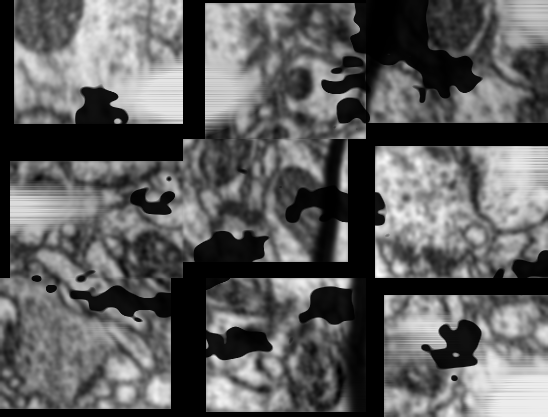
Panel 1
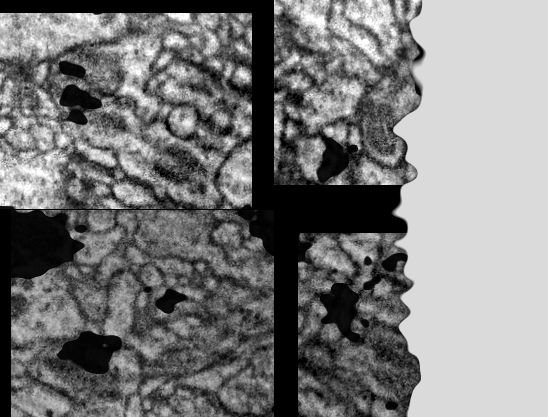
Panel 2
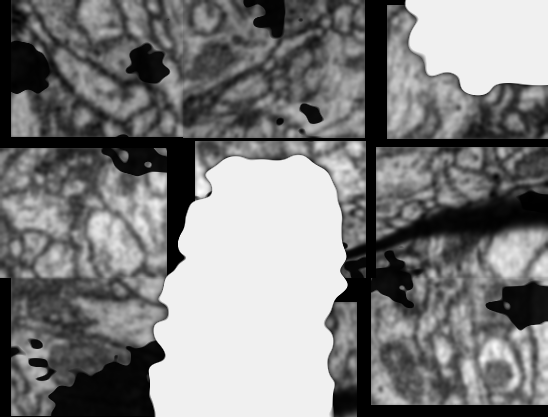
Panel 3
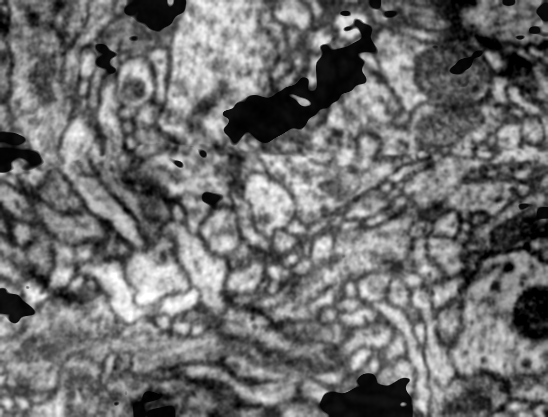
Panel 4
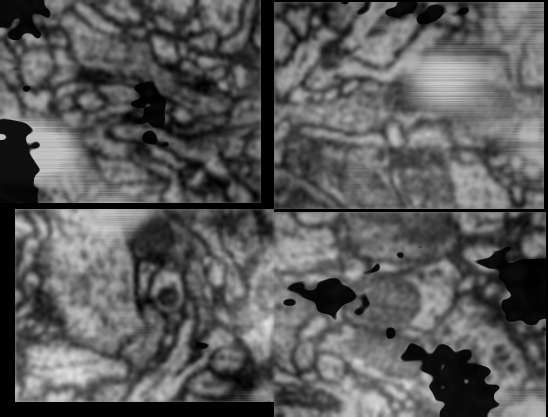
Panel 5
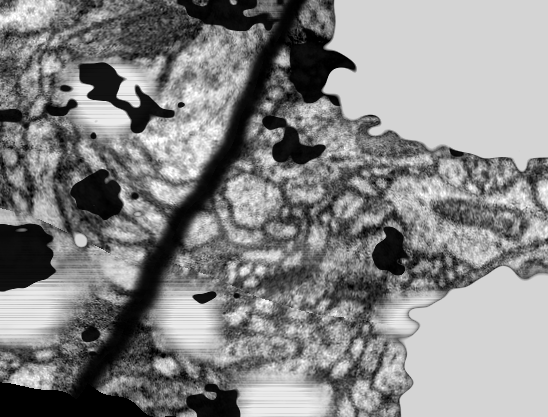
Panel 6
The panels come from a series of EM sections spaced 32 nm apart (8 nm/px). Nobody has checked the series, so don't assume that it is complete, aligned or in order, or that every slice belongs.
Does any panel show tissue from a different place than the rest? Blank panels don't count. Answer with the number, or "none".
1

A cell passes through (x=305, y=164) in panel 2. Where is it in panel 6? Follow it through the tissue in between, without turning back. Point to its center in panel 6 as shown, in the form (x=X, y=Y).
(x=196, y=228)

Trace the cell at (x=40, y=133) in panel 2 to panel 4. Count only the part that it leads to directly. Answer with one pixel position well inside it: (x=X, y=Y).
(x=508, y=138)

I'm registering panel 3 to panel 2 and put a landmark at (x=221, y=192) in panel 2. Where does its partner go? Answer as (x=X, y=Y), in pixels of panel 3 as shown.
(x=142, y=264)

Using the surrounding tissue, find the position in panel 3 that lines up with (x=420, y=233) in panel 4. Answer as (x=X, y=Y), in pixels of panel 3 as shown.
(x=441, y=164)

